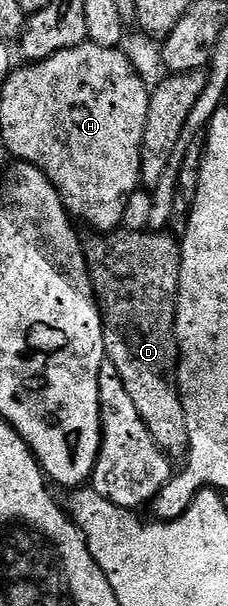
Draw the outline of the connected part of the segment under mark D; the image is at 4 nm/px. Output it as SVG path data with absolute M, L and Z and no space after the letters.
M119 230L114 233L115 268L111 268L111 239L107 234L91 234L81 244L83 257L87 260L87 275L91 289L95 291L98 315L103 318L103 347L106 359L117 366L117 374L129 390L129 398L137 405L137 414L149 426L149 434L168 457L186 457L191 439L189 438L189 418L185 414L183 396L179 392L179 337L175 334L175 313L179 298L179 279L183 249L180 241L167 236L166 231L129 232Z

